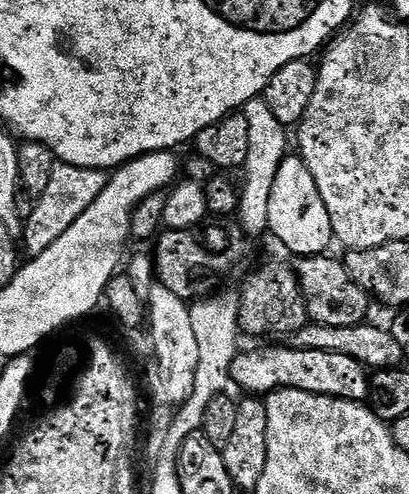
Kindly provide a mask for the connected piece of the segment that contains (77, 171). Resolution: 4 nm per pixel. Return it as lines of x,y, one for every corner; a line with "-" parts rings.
55,164
47,190
33,202
34,210
24,221
24,242
29,256
35,258
48,251
48,247
52,247
52,243
56,243
56,239
60,239
60,235
64,235
64,231
68,231
68,227
72,227
72,223
92,207
92,203
96,203
96,195
104,191
107,180
107,174
101,169

